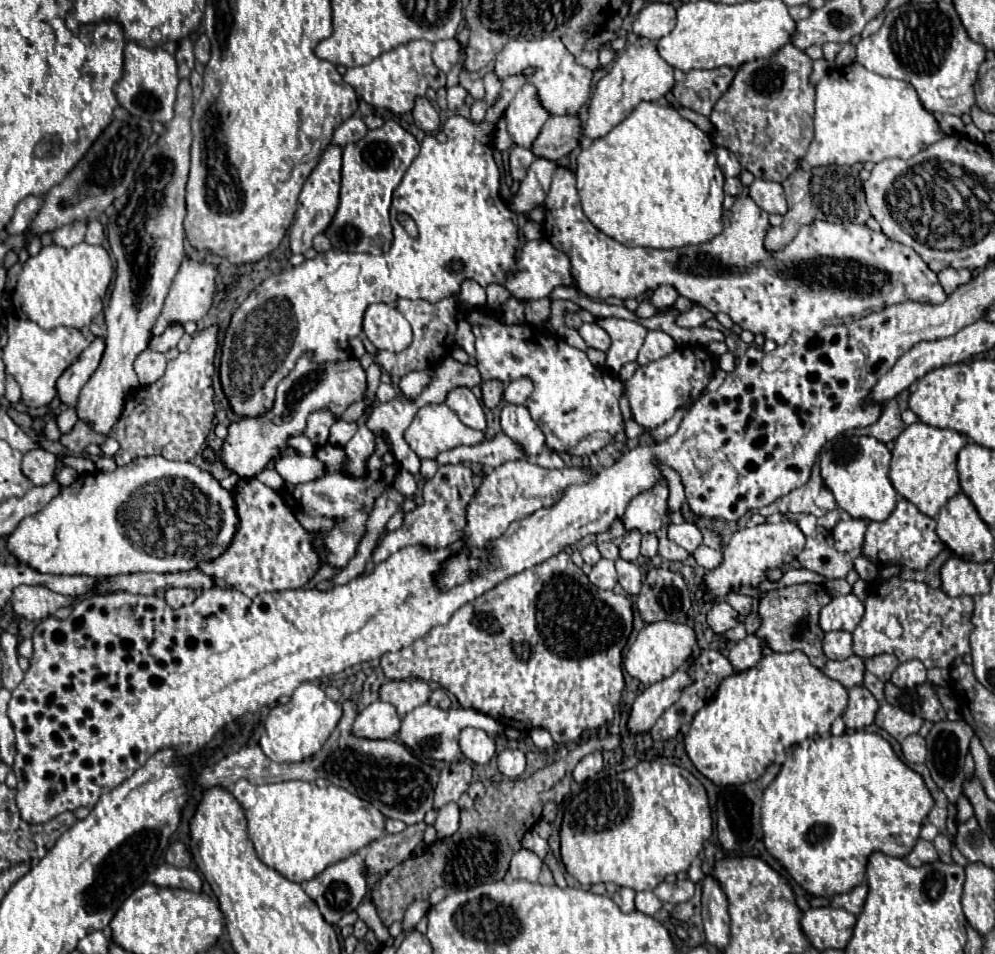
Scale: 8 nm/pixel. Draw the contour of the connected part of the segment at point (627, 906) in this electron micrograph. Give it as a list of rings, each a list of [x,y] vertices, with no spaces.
[[[619,889],[611,899],[619,905],[619,909],[623,911],[623,913],[631,913],[633,909],[635,909],[635,905],[633,905],[633,897],[635,897],[635,891],[633,889]]]

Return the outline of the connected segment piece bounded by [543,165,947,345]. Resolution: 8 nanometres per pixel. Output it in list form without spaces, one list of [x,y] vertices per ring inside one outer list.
[[[557,167],[555,169],[555,175],[553,175],[551,183],[551,191],[545,199],[545,223],[543,223],[543,229],[545,233],[543,236],[551,241],[551,245],[555,249],[561,249],[569,261],[571,261],[571,275],[577,283],[577,289],[583,291],[585,295],[589,295],[591,299],[599,299],[599,301],[605,301],[607,297],[621,297],[621,299],[641,299],[647,291],[655,291],[657,287],[661,285],[669,285],[669,287],[675,287],[677,293],[693,303],[699,303],[703,305],[705,309],[709,309],[711,313],[727,313],[733,323],[737,323],[741,329],[747,329],[755,335],[763,335],[765,339],[773,339],[777,345],[785,345],[791,337],[793,331],[799,331],[799,329],[811,329],[815,333],[819,333],[823,327],[827,325],[841,325],[845,321],[853,321],[853,319],[861,319],[865,315],[869,315],[871,311],[877,311],[881,307],[887,307],[887,305],[895,305],[895,303],[905,303],[905,301],[917,301],[917,303],[931,303],[931,305],[939,305],[939,303],[945,303],[947,299],[947,293],[941,289],[941,283],[937,281],[937,273],[933,273],[927,263],[907,245],[901,245],[897,241],[891,241],[889,237],[885,237],[881,231],[871,231],[867,225],[855,225],[855,223],[847,223],[847,225],[835,225],[835,223],[827,223],[827,221],[813,221],[809,225],[803,225],[797,233],[797,237],[791,241],[791,245],[787,245],[785,249],[777,251],[777,253],[767,253],[765,247],[763,247],[763,239],[765,239],[765,233],[769,229],[769,221],[767,221],[767,213],[763,209],[757,207],[757,203],[751,199],[751,197],[737,197],[737,201],[733,203],[731,209],[723,213],[723,221],[725,221],[725,231],[721,235],[717,235],[711,243],[703,243],[703,245],[693,245],[693,247],[681,247],[681,249],[647,249],[647,247],[627,247],[611,237],[607,237],[605,233],[601,233],[583,213],[581,209],[581,201],[579,201],[579,193],[577,193],[577,181],[575,181],[575,173],[569,169],[569,167]]]

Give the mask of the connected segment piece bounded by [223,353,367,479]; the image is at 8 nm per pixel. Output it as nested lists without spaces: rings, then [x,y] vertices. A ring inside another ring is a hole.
[[[303,355],[295,369],[279,383],[275,405],[269,413],[255,419],[241,419],[231,423],[229,435],[223,443],[223,463],[227,469],[235,471],[239,477],[255,477],[265,469],[265,465],[279,457],[279,453],[287,447],[287,437],[299,435],[305,429],[305,419],[311,411],[331,409],[337,417],[353,403],[361,401],[365,393],[365,371],[361,369],[357,359],[349,359],[343,363],[313,363],[311,355]]]

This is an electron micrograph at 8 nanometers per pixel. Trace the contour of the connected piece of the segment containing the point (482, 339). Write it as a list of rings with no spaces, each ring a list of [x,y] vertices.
[[[485,309],[471,311],[467,319],[475,333],[477,369],[483,379],[529,377],[533,381],[535,389],[525,405],[543,429],[549,449],[569,455],[589,455],[603,449],[623,429],[623,415],[619,411],[623,383],[595,367],[583,351],[543,331],[535,333],[529,325],[503,325],[495,313],[489,315]]]

